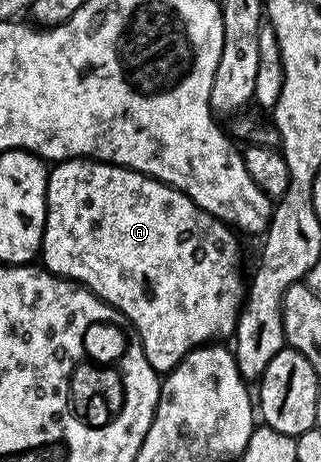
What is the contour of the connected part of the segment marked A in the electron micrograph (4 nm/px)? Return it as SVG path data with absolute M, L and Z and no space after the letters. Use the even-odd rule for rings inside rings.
M64 159L55 162L49 168L46 181L46 224L42 234L42 250L40 252L41 266L59 275L62 279L73 279L74 282L87 287L93 295L100 296L105 303L112 305L122 315L123 320L134 326L138 334L137 342L142 352L148 357L152 369L159 373L171 371L189 351L197 347L213 344L215 341L226 341L234 334L238 323L238 313L242 309L244 298L244 279L242 283L242 255L238 252L239 236L227 224L221 223L212 213L200 209L182 191L142 175L127 167L118 167L114 163L99 163L96 159Z

